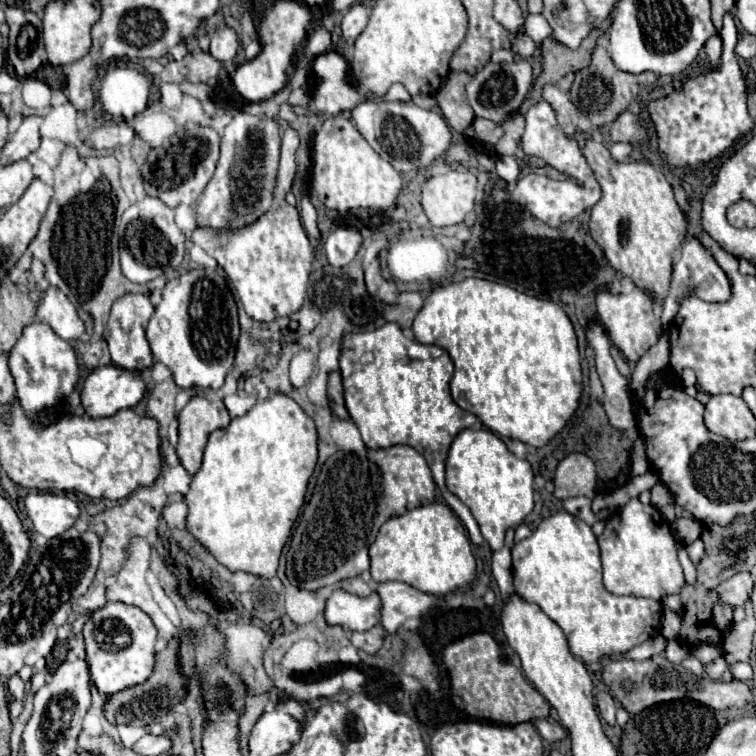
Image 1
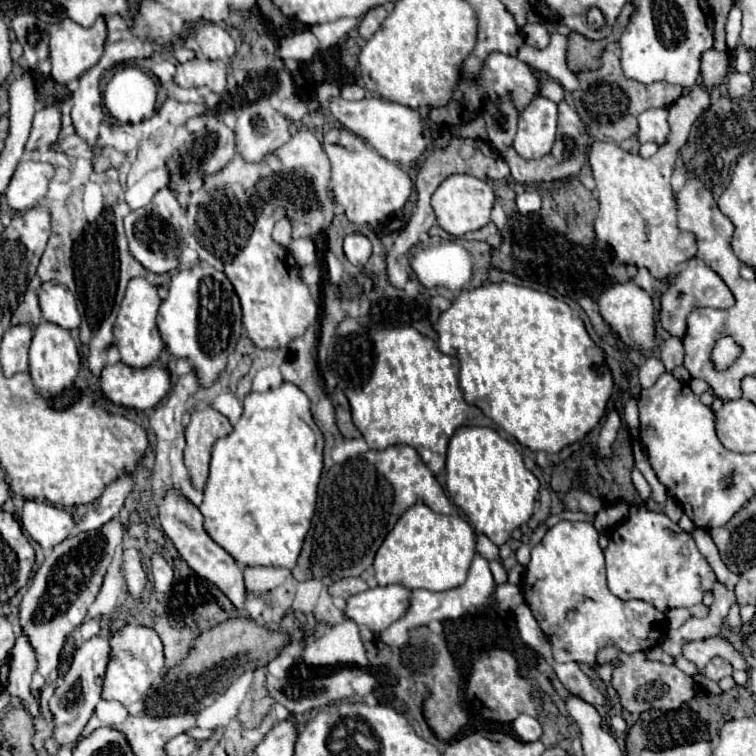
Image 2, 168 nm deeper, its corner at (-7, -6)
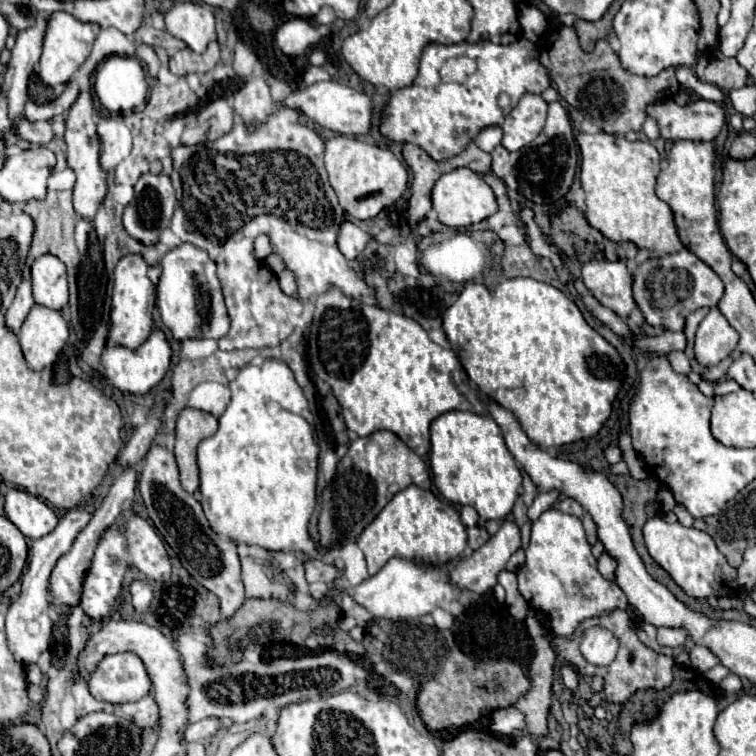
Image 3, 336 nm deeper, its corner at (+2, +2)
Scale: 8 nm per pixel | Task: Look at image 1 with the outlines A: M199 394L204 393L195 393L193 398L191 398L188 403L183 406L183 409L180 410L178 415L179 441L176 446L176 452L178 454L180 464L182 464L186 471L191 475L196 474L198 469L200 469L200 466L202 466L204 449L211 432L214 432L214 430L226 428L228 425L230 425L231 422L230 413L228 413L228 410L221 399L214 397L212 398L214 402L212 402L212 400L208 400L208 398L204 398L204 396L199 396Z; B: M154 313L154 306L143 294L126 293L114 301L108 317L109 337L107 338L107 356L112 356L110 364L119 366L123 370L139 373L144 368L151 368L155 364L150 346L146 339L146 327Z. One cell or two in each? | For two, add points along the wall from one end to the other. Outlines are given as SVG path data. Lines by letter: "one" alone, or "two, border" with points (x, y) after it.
A: one
B: one

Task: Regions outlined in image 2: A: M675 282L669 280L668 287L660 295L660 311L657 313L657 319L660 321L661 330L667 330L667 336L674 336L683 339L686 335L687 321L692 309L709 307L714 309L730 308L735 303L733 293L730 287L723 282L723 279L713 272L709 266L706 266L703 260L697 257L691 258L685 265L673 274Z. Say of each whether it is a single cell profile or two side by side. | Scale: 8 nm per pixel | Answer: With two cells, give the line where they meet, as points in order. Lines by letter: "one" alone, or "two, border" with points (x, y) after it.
A: one

